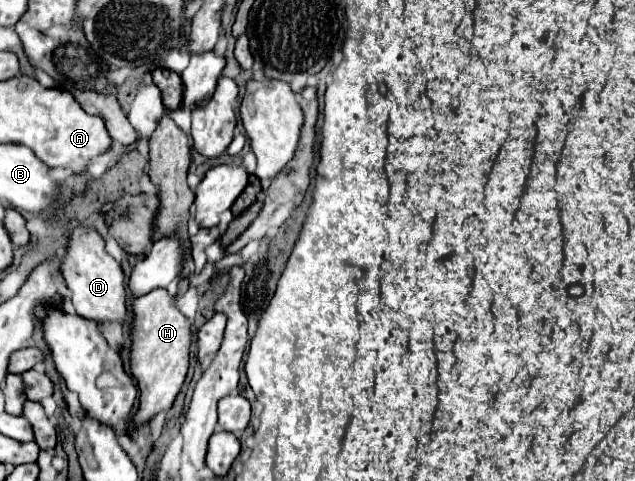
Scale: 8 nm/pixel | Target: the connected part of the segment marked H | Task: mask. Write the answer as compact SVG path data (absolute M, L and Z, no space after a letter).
M154 289L134 299L134 331L130 371L138 381L140 407L134 415L136 423L146 423L156 413L172 407L188 371L190 361L190 321L178 309L176 299L166 289Z

